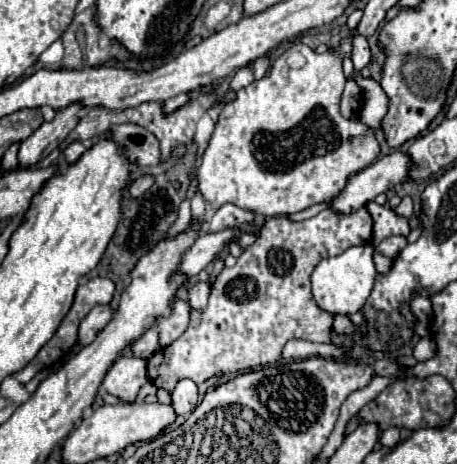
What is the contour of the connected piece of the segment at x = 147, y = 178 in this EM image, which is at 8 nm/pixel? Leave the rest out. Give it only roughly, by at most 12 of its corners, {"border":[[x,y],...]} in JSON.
{"border":[[151,175],[135,179],[127,187],[131,199],[141,197],[151,185]]}

